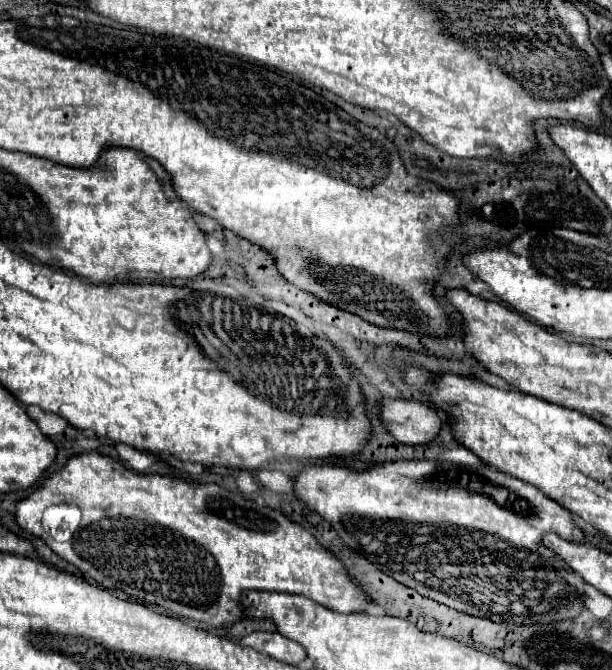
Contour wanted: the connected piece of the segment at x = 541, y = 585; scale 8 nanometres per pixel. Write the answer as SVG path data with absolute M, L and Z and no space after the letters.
M438 460L390 462L370 472L352 472L326 462L310 462L296 478L294 494L326 518L338 536L376 568L422 596L458 612L494 622L554 624L572 620L584 610L584 578L542 544L548 532L564 540L574 540L578 526L572 514L534 486L510 474L488 466L472 468Z

